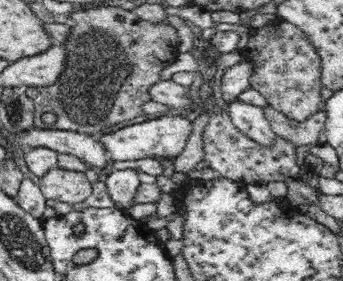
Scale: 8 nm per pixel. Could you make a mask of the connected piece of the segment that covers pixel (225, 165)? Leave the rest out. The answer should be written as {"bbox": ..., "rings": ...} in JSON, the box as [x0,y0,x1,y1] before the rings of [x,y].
{"bbox":[202,59,322,205],"rings":[[[218,59],[212,71],[215,76],[213,94],[221,113],[210,113],[210,119],[202,133],[206,166],[217,170],[223,178],[242,183],[245,186],[251,183],[285,182],[288,186],[285,200],[295,205],[318,204],[317,198],[322,192],[319,191],[315,180],[311,179],[306,166],[300,161],[299,149],[293,143],[277,135],[274,143],[267,147],[267,145],[257,143],[257,141],[237,129],[227,112],[227,103],[221,94],[221,79],[224,70],[224,66]]]}

